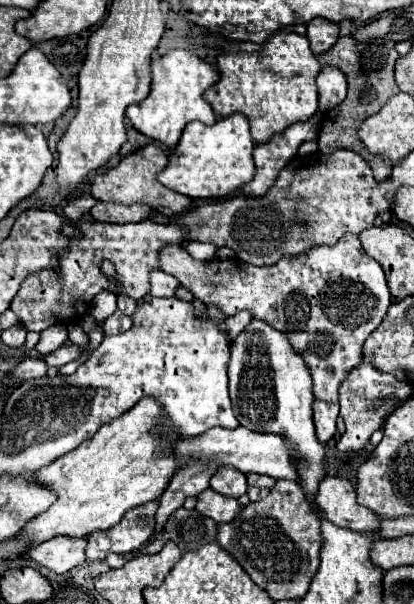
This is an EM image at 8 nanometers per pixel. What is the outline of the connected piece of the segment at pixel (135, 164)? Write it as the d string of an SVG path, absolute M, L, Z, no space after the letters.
M146 145L142 149L138 149L136 153L124 157L116 167L112 167L108 173L104 175L96 175L90 181L90 193L98 199L98 201L110 201L110 203L146 203L152 209L168 215L168 217L180 217L184 215L190 205L192 199L186 195L180 195L176 191L170 191L168 187L164 187L156 177L158 173L164 169L164 165L168 165L168 155L162 151L162 147L158 145Z

